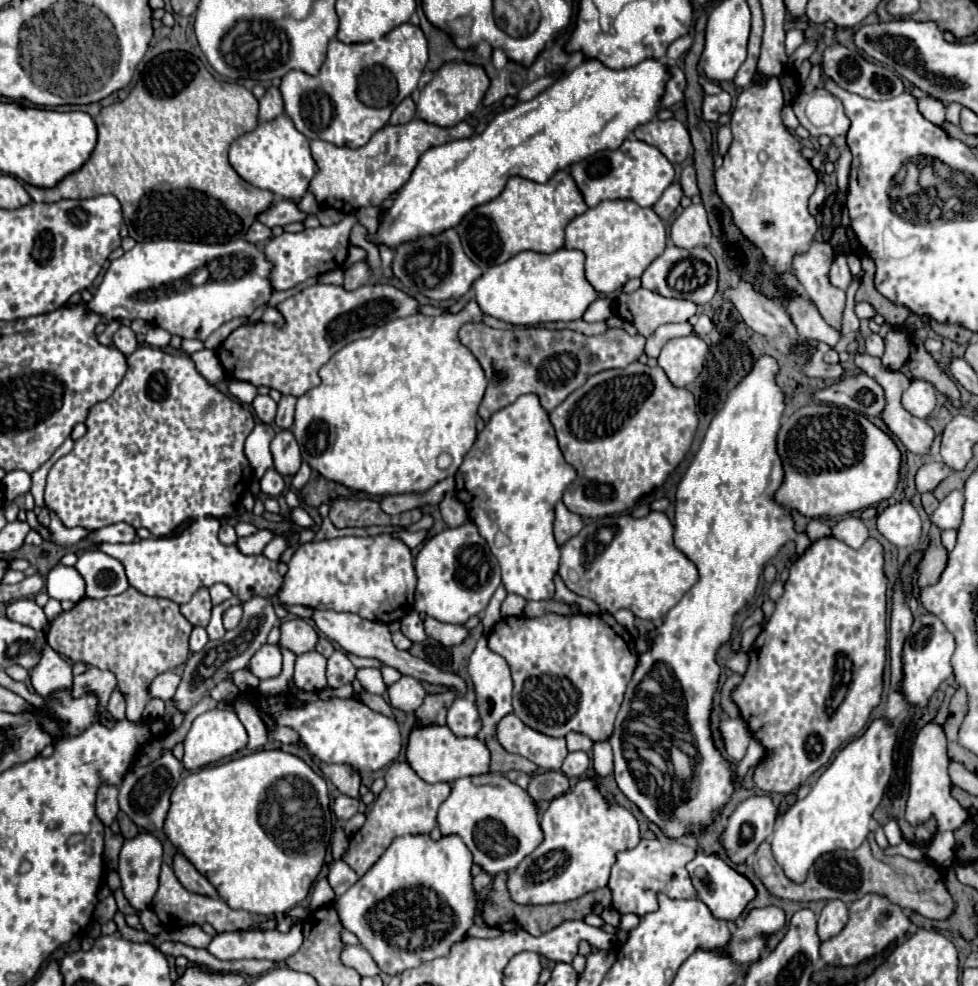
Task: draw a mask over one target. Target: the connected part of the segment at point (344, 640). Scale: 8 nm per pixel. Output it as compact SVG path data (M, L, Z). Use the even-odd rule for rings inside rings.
M314 610L314 622L318 626L318 630L328 636L330 640L334 640L336 644L340 644L340 648L344 652L350 652L350 654L356 654L356 656L364 656L364 658L378 658L382 660L386 666L392 666L396 668L400 674L406 674L406 676L412 676L416 680L422 680L422 682L430 682L430 684L452 684L454 688L458 688L460 692L466 690L466 684L460 676L452 676L452 672L444 672L444 670L438 670L434 664L426 662L426 660L420 660L420 658L414 658L410 652L404 652L404 650L396 650L396 646L392 644L392 636L390 636L390 630L384 622L372 622L372 620L366 620L366 618L360 618L358 614L350 614L350 612L334 612L334 610Z

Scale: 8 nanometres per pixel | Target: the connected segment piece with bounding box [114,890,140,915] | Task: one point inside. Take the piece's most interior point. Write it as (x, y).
(122, 904)

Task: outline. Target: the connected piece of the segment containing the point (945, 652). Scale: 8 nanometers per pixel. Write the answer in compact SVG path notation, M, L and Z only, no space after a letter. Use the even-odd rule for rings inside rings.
M922 614L914 618L912 632L904 644L904 692L914 706L926 706L938 686L952 674L950 658L954 654L954 636L934 614Z

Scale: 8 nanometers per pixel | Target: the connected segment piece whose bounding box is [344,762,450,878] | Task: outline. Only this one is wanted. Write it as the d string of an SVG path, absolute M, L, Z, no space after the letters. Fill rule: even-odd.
M406 762L392 764L384 780L386 780L386 788L378 794L376 802L386 802L386 804L370 806L366 814L366 824L362 826L360 832L356 832L350 838L350 848L344 856L344 862L350 864L350 868L358 874L358 878L362 878L372 868L372 864L386 852L386 848L392 844L394 838L406 834L430 834L432 828L436 826L436 812L450 794L448 784L424 782Z

